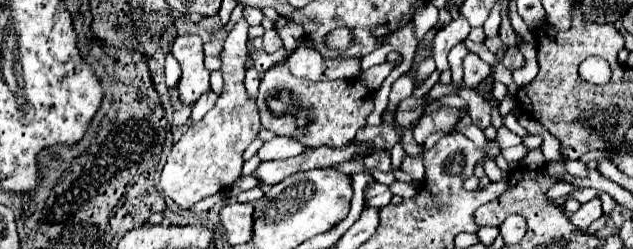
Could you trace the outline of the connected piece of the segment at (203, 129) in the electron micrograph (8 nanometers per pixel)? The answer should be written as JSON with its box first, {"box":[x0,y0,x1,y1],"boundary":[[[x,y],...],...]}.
{"box":[160,18,260,208],"boundary":[[[240,18],[232,28],[232,32],[226,36],[220,54],[224,90],[218,96],[216,106],[200,122],[196,122],[182,134],[182,138],[174,144],[164,164],[160,176],[160,188],[180,208],[190,208],[198,200],[232,186],[242,172],[242,164],[244,164],[242,154],[256,140],[256,134],[260,130],[260,116],[256,104],[248,98],[244,90],[244,72],[246,72],[244,64],[248,60],[246,32],[248,32],[248,24],[244,18]]]}

